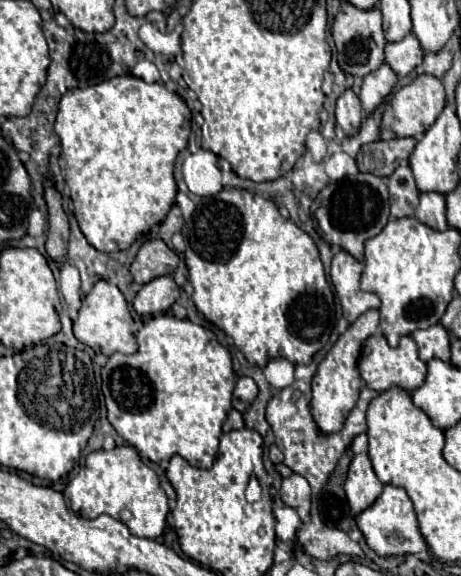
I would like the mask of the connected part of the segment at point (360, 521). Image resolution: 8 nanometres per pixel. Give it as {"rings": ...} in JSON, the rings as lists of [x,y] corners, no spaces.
{"rings":[[[384,486],[384,492],[380,494],[380,498],[356,516],[356,526],[364,534],[368,546],[382,558],[398,556],[398,554],[416,554],[426,550],[426,542],[416,526],[414,506],[402,488]]]}

